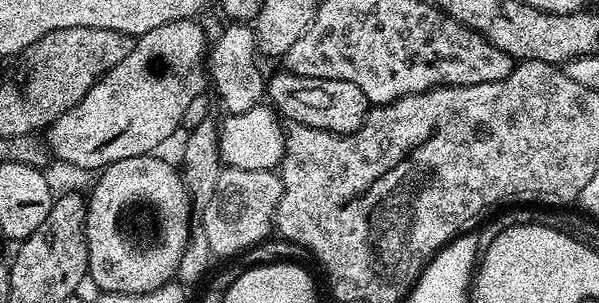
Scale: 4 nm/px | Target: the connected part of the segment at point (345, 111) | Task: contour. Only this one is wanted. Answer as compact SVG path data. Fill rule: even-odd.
M289 72L281 73L269 75L266 94L269 105L287 123L304 124L308 128L320 128L333 134L351 134L362 127L362 121L372 109L364 92L360 92L360 88L356 88L356 84L348 80L324 80L296 76Z

